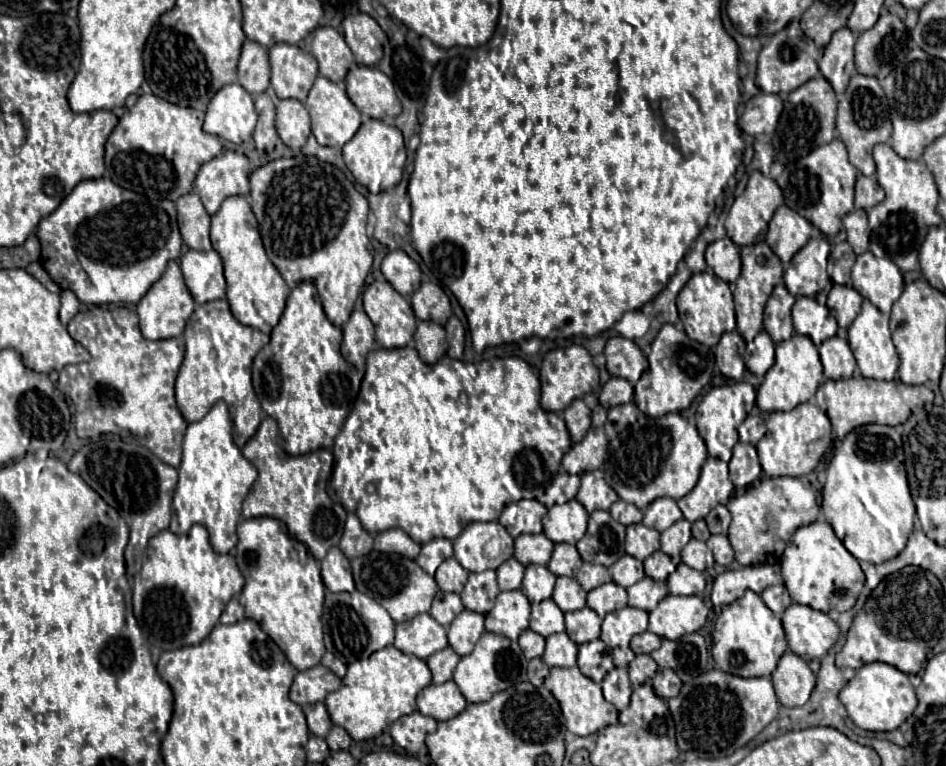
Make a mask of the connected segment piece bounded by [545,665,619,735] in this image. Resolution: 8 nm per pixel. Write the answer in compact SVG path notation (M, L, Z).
M553 667L545 687L555 695L555 699L561 705L563 717L565 717L565 725L573 735L593 735L597 731L601 731L607 725L615 725L619 711L615 709L615 705L611 705L609 701L605 701L603 693L601 693L601 685L597 685L595 681L591 681L589 677L585 677L579 667L571 667L571 669L563 669L563 667Z

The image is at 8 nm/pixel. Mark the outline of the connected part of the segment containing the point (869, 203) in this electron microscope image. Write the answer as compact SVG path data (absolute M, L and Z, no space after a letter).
M865 175L857 177L857 185L855 185L855 207L857 209L871 209L879 201L883 201L883 197L885 197L883 189L875 181L875 177L865 177Z

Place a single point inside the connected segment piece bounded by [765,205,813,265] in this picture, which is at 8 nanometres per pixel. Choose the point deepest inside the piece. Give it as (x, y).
(788, 231)

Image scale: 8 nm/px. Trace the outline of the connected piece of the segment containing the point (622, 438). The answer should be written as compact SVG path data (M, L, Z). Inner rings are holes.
M615 413L611 421L605 423L605 433L609 437L609 459L603 465L605 481L619 499L645 509L651 501L659 497L681 499L685 497L699 481L703 463L707 461L707 447L697 435L695 425L691 425L679 413L669 413L659 419L639 417L623 425Z

